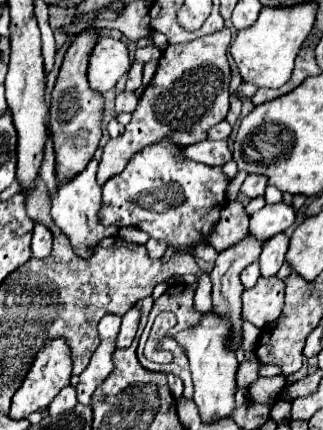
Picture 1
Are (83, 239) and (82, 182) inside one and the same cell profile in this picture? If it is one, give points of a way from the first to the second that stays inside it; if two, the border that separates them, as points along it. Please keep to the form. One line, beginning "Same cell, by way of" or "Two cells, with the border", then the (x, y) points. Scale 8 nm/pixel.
Same cell, by way of (79, 202)

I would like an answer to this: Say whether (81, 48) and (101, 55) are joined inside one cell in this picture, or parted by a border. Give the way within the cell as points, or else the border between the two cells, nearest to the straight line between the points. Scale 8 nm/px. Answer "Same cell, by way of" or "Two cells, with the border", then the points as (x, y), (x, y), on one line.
Two cells, with the border (101, 38), (98, 40), (90, 56), (88, 80), (92, 88), (103, 93)

